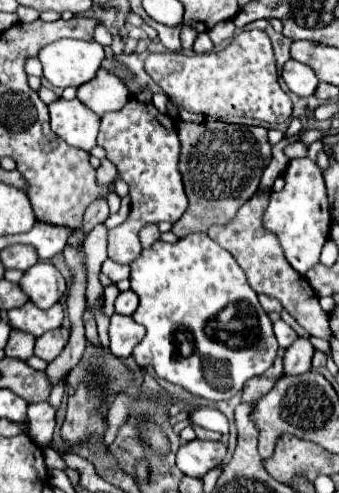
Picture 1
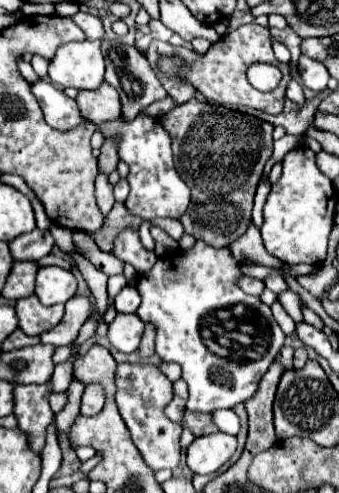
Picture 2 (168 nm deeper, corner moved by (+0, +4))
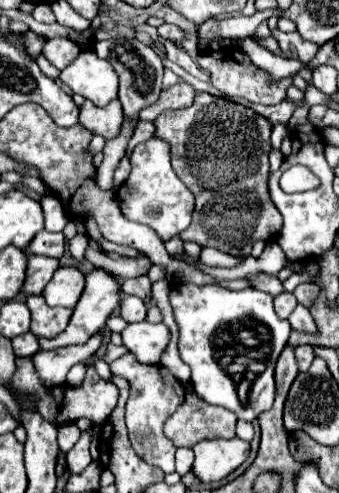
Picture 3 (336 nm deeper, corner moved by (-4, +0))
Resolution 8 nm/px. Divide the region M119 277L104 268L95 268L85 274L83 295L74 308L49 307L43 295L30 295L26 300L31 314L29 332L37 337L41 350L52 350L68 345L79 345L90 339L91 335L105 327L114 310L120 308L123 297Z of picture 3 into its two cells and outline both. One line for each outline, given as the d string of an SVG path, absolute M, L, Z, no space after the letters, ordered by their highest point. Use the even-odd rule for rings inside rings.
M95 268L86 273L83 295L73 308L73 315L67 328L58 337L54 337L54 339L37 338L40 349L52 350L68 345L79 345L88 341L91 335L100 332L102 327L105 327L106 320L114 314L114 310L120 308L123 297L125 297L122 289L120 289L120 279L119 277L114 277L112 272L104 268Z
M42 294L28 296L26 304L31 314L29 332L37 338L58 337L65 331L73 315L73 308L49 307Z

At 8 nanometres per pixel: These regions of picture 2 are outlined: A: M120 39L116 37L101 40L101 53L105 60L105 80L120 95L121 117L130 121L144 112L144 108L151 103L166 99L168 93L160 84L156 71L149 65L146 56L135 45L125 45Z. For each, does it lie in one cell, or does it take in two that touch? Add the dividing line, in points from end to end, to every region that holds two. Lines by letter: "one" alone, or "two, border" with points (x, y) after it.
A: one

